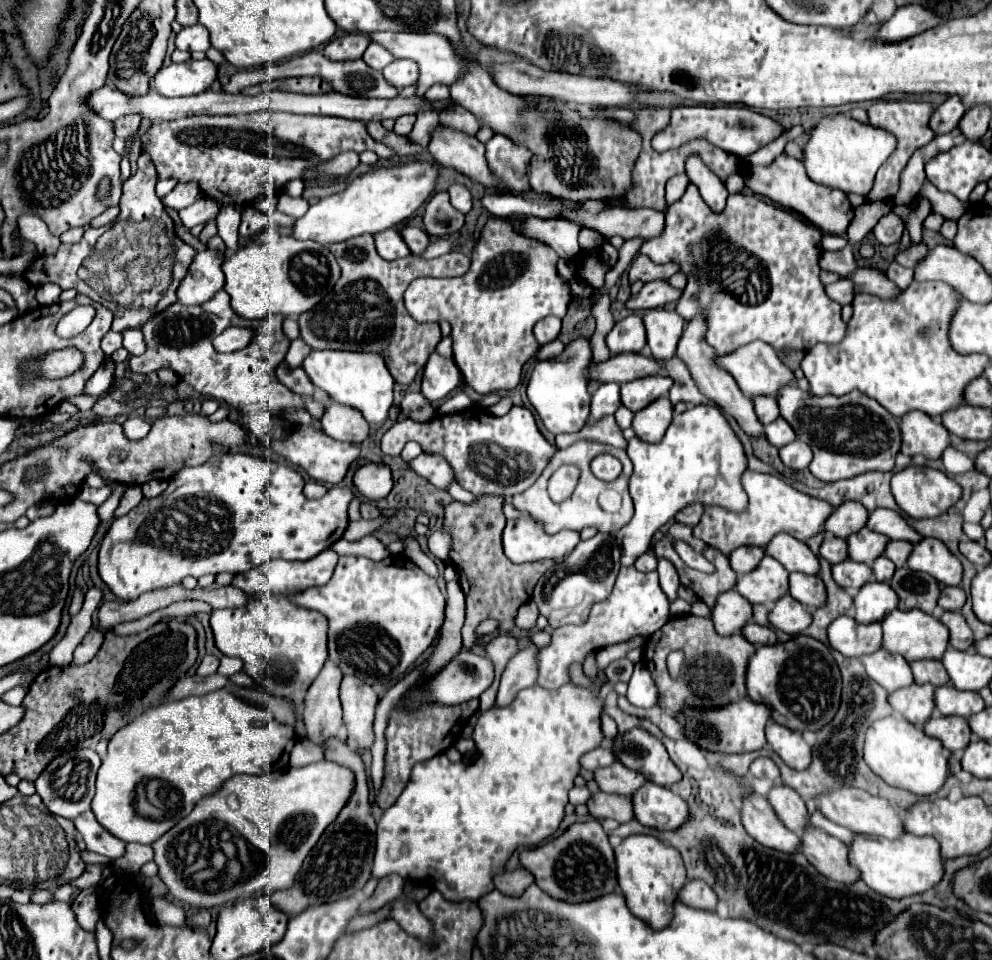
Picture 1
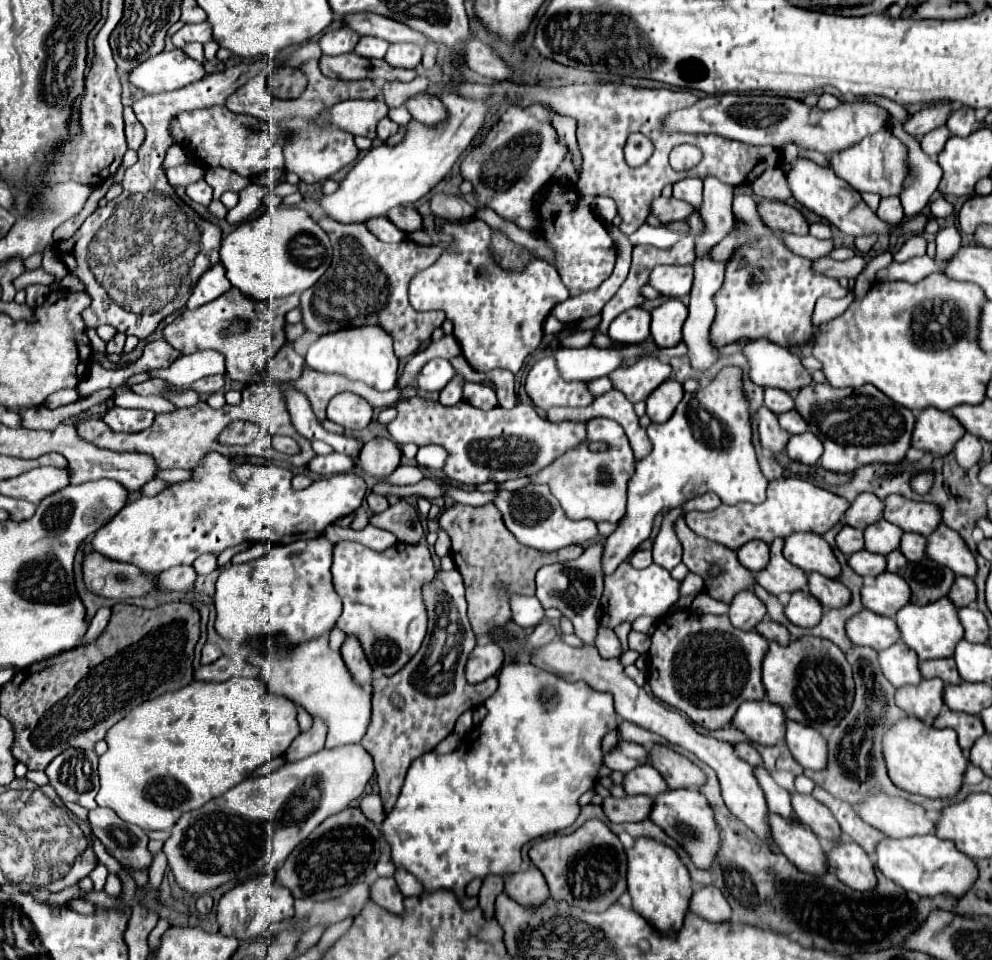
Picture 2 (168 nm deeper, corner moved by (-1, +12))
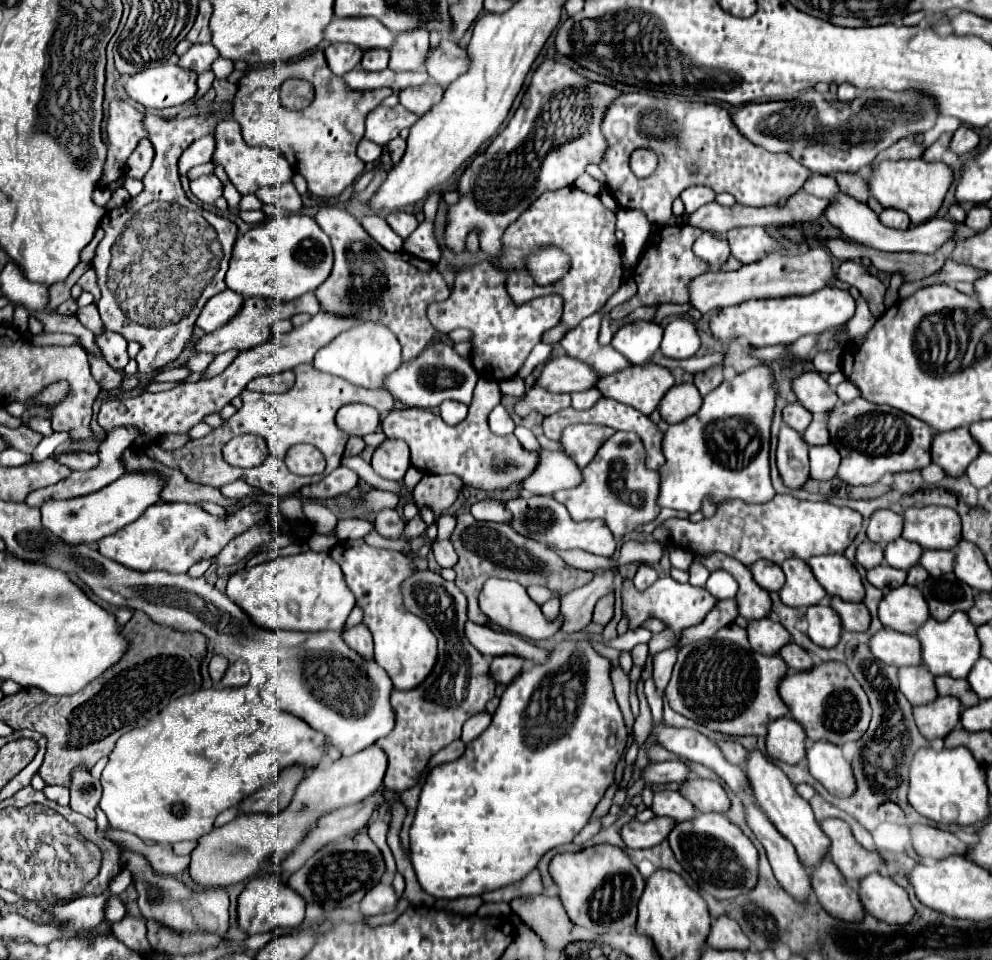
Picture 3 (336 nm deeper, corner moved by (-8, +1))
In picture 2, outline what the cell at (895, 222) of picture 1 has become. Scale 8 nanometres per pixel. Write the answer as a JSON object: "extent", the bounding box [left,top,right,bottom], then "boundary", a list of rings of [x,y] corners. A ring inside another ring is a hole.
{"extent":[877,196,905,226],"boundary":[[[889,196],[889,198],[881,198],[881,204],[879,204],[879,210],[877,210],[877,216],[891,224],[891,226],[897,226],[901,224],[901,220],[905,218],[903,214],[903,206],[901,206],[901,200],[897,196]]]}

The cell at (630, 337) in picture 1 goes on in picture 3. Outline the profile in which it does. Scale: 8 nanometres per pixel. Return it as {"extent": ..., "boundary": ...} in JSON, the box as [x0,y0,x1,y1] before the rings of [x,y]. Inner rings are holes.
{"extent":[612,321,662,365],"boundary":[[[636,321],[624,325],[612,337],[612,347],[620,351],[632,365],[644,365],[658,351],[662,341],[662,327],[652,321]]]}

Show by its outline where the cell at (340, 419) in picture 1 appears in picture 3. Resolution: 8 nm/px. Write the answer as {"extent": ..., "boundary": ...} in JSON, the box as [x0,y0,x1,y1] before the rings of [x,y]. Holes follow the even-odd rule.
{"extent":[336,405,380,437],"boundary":[[[344,405],[336,413],[336,425],[348,435],[364,437],[378,429],[380,415],[368,405]]]}

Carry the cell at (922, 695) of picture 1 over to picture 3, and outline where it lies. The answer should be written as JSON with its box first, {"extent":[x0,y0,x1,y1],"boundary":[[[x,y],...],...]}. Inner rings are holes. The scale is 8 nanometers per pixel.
{"extent":[914,697,962,741],"boundary":[[[938,697],[934,703],[914,707],[914,719],[920,733],[932,741],[936,737],[946,737],[960,721],[962,705],[956,697]]]}

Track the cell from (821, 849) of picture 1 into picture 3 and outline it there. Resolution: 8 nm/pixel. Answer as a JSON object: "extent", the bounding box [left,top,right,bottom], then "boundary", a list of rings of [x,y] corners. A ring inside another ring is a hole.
{"extent":[858,873,914,927],"boundary":[[[872,873],[860,881],[858,893],[866,913],[876,917],[878,921],[900,927],[912,921],[914,907],[908,899],[908,893],[900,885],[896,885],[890,877]]]}

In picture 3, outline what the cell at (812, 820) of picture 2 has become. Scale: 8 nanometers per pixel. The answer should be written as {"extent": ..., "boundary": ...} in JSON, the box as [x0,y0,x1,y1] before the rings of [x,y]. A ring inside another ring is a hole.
{"extent":[822,819,884,889],"boundary":[[[826,819],[822,821],[822,831],[830,837],[830,859],[846,877],[848,885],[858,889],[860,877],[878,873],[884,865],[884,859],[876,851],[864,849],[852,835],[848,823],[842,819]]]}

